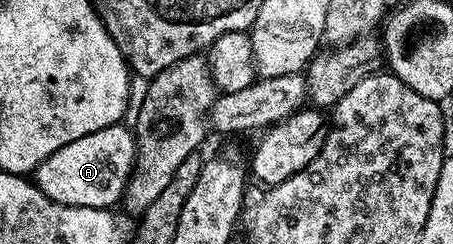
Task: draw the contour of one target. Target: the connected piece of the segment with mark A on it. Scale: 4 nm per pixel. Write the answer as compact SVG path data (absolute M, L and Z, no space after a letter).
M118 125L99 129L63 145L63 149L55 149L51 157L38 165L35 182L48 199L59 205L112 208L122 202L136 156L137 141L130 128L128 131L125 125Z

